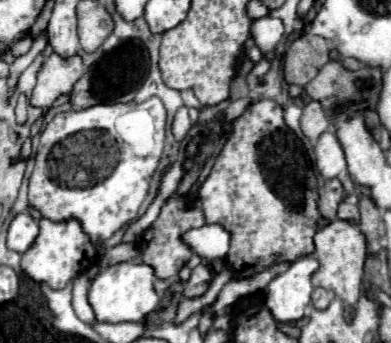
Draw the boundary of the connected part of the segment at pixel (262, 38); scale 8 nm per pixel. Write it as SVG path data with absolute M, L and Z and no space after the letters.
M264 16L252 22L252 38L256 42L256 46L262 52L272 52L272 48L276 48L282 40L284 34L284 24L280 18L272 18L272 16Z

